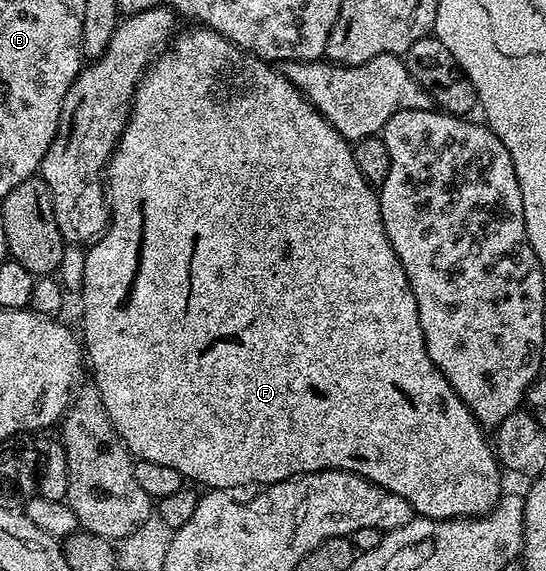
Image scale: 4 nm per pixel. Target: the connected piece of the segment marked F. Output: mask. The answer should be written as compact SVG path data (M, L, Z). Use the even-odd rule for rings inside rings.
M196 28L189 29L186 33L184 31L178 32L172 38L171 47L166 48L165 52L160 54L141 76L141 82L137 85L133 96L133 109L129 112L129 122L125 124L125 130L121 133L121 138L118 139L107 166L107 204L111 214L109 227L84 250L84 253L86 252L85 262L81 265L81 313L85 316L83 353L87 358L88 368L89 365L93 368L93 381L97 384L95 392L100 397L111 423L117 428L117 433L136 460L164 463L166 467L175 467L175 471L179 471L179 475L186 482L197 487L204 487L206 490L231 489L237 491L240 490L240 485L264 487L297 477L300 473L342 469L348 473L357 473L371 483L407 499L414 514L429 517L433 521L450 521L452 517L485 516L501 500L503 492L503 486L501 486L502 466L498 462L490 438L489 441L485 438L486 430L474 419L473 413L465 406L461 396L449 386L447 379L437 370L427 351L425 336L419 323L415 295L411 291L407 275L395 255L395 247L391 247L391 239L387 239L387 231L383 227L381 199L378 190L370 185L367 179L363 179L363 171L359 171L359 167L355 163L353 145L346 141L343 135L339 135L339 131L335 131L335 127L289 82L288 76L282 70L281 73L277 70L280 68L274 67L270 62L256 57L245 49L240 49L238 45L231 43L213 29Z

